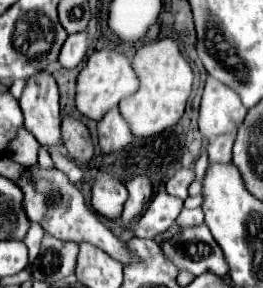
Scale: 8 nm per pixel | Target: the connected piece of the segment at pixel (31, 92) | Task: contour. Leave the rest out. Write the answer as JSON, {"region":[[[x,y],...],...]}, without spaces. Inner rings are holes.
{"region":[[[44,71],[44,75],[28,79],[20,107],[24,113],[24,125],[32,131],[40,145],[62,147],[58,85],[50,73]]]}

